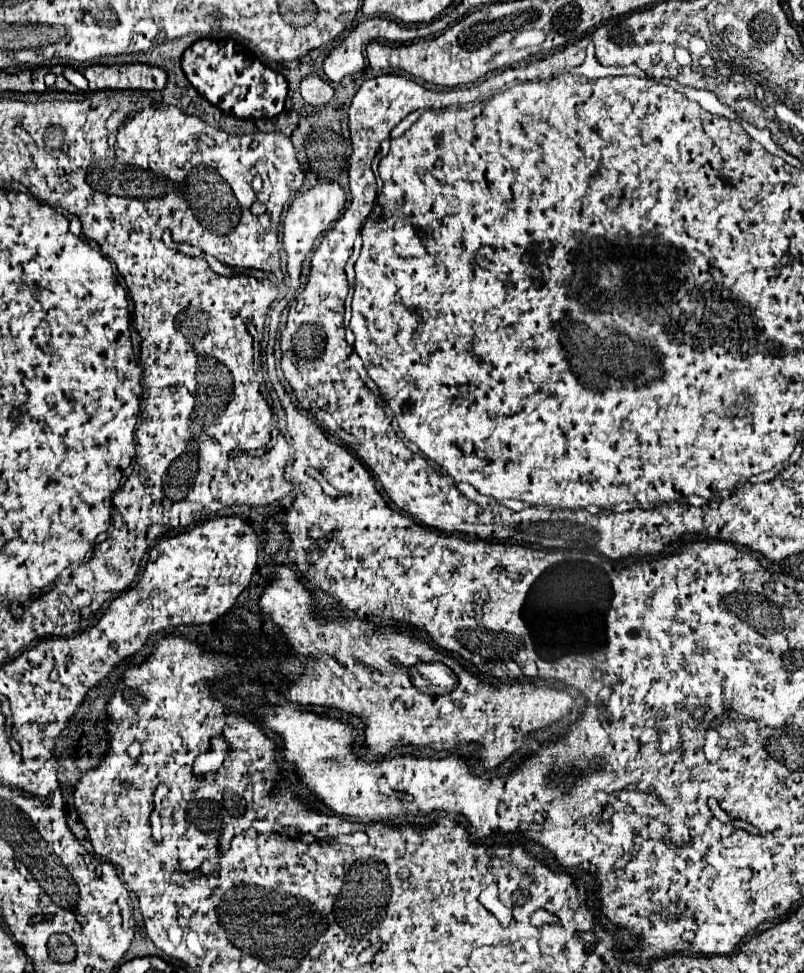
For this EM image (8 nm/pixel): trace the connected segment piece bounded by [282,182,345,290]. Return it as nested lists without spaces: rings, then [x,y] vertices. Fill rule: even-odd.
[[[337,182],[317,184],[293,200],[293,204],[291,204],[284,219],[282,242],[288,258],[287,274],[294,290],[299,287],[302,263],[310,254],[317,236],[327,232],[333,226],[333,222],[341,218],[343,208],[345,208],[345,192],[341,190],[341,186]]]

